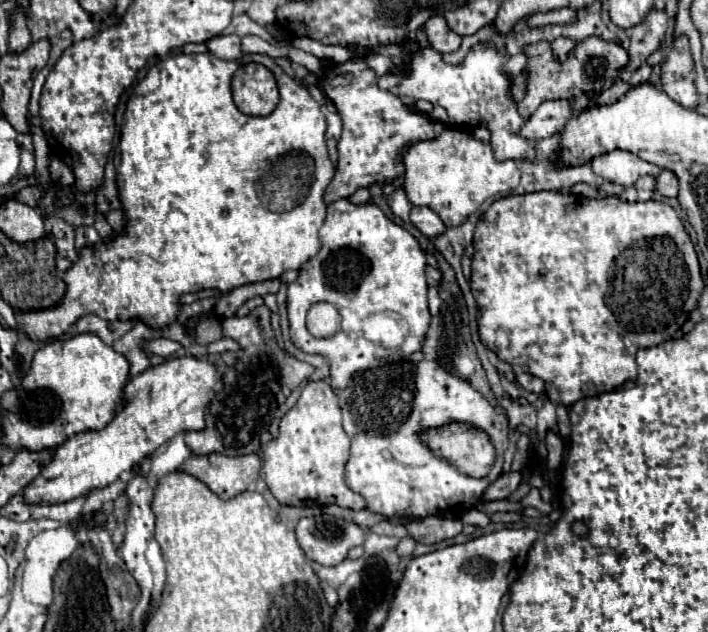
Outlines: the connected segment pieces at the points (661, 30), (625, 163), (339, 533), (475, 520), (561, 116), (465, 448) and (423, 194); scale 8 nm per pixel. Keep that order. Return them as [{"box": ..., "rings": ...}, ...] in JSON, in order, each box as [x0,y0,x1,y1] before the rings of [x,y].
[{"box":[623,9,669,73],"rings":[[[653,9],[641,25],[637,25],[629,31],[629,41],[631,41],[629,51],[631,53],[629,53],[629,63],[627,63],[627,67],[623,67],[623,71],[629,71],[629,73],[635,71],[641,63],[647,61],[647,57],[653,51],[659,49],[659,45],[665,37],[665,31],[667,31],[667,21],[669,19],[667,19],[665,11]]]},{"box":[589,149,661,187],"rings":[[[615,149],[611,153],[603,153],[595,159],[591,159],[589,165],[603,179],[617,183],[617,185],[623,185],[623,187],[635,185],[635,181],[641,175],[647,175],[647,173],[659,175],[661,173],[661,169],[657,165],[651,165],[651,163],[639,159],[637,155],[633,155],[629,151],[621,151],[621,149]]]},{"box":[295,515,365,567],"rings":[[[331,515],[305,517],[295,533],[305,557],[327,567],[341,563],[351,547],[365,543],[365,531],[359,525]]]},{"box":[461,509,491,527],"rings":[[[469,509],[469,511],[461,517],[461,521],[463,521],[463,523],[471,523],[471,525],[475,525],[475,527],[487,527],[487,525],[491,523],[489,517],[487,517],[485,513],[477,511],[477,509]]]},{"box":[521,99,575,139],"rings":[[[555,99],[545,101],[539,105],[539,109],[529,117],[525,127],[521,129],[521,135],[527,139],[543,139],[551,137],[555,133],[561,133],[565,123],[575,115],[571,101],[567,99]]]},{"box":[419,423,495,477],"rings":[[[447,423],[435,429],[423,429],[419,431],[419,439],[423,445],[427,445],[437,457],[445,459],[447,463],[455,465],[461,473],[471,477],[485,477],[491,471],[491,465],[495,463],[495,447],[491,445],[491,439],[483,429],[477,429],[467,423]]]},{"box":[403,127,519,227],"rings":[[[449,127],[441,131],[439,137],[417,141],[407,149],[407,155],[403,157],[403,187],[411,205],[427,205],[447,227],[459,227],[487,197],[515,189],[519,185],[519,169],[515,161],[497,163],[491,145],[481,143],[465,131],[461,133],[459,129]]]}]

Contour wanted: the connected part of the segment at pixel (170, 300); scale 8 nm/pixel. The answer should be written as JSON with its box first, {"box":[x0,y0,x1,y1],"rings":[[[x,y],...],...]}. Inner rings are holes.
{"box":[1,53,343,341],"rings":[[[181,53],[171,55],[159,65],[151,67],[127,101],[123,115],[125,123],[121,127],[120,141],[114,155],[119,158],[113,158],[119,197],[127,217],[125,235],[117,235],[109,243],[93,245],[91,251],[81,251],[79,261],[65,273],[67,291],[59,305],[51,309],[31,309],[27,313],[15,311],[19,325],[9,327],[5,321],[1,321],[1,325],[5,329],[21,329],[33,341],[47,341],[67,333],[69,327],[85,313],[95,313],[109,321],[143,319],[151,327],[165,327],[179,315],[181,293],[199,289],[229,293],[231,289],[247,283],[277,279],[287,269],[299,269],[321,249],[317,231],[327,215],[323,193],[335,175],[333,163],[337,163],[337,141],[343,127],[333,101],[319,87],[307,89],[293,77],[287,77],[283,69],[267,55],[245,55],[241,61],[223,61],[211,53]],[[247,61],[265,65],[275,75],[279,85],[279,103],[267,117],[243,115],[233,103],[231,77],[239,65]],[[297,149],[305,151],[305,155],[315,161],[315,183],[309,185],[309,211],[273,213],[261,205],[255,181],[267,171],[271,161],[293,161],[289,155],[297,155]]]}

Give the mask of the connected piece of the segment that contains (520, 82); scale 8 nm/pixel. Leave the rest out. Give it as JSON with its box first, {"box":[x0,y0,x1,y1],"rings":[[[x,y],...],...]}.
{"box":[511,72,526,102],"rings":[[[521,72],[511,80],[511,94],[516,102],[521,101],[526,95],[526,75]]]}

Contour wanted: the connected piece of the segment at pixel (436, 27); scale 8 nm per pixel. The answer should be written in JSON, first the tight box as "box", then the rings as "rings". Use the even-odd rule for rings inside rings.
{"box":[425,15,461,53],"rings":[[[443,15],[429,17],[425,23],[425,33],[427,33],[429,45],[433,49],[437,49],[439,53],[451,53],[451,51],[459,49],[459,45],[461,45],[461,37],[447,27],[447,21]]]}

